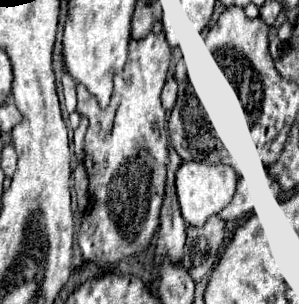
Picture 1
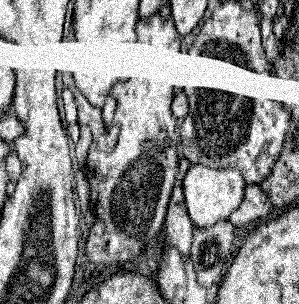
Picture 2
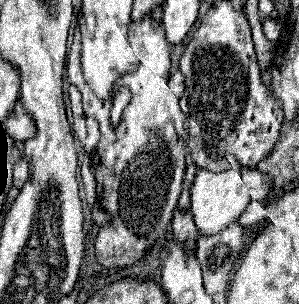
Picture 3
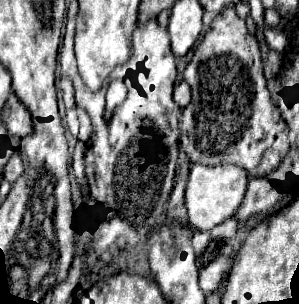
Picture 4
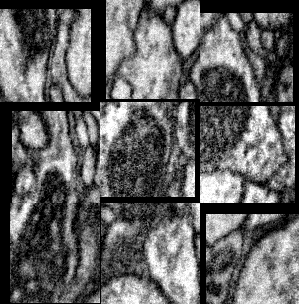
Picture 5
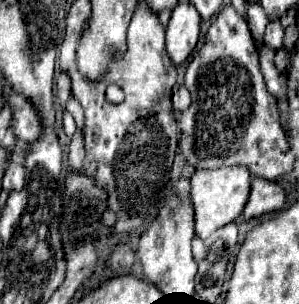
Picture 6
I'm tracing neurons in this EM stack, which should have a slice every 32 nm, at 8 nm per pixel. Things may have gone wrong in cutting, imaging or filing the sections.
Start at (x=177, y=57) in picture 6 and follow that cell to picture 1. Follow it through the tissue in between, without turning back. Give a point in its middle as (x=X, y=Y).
(x=195, y=7)

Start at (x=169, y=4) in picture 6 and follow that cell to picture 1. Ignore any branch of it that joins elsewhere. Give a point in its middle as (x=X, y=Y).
(x=151, y=2)

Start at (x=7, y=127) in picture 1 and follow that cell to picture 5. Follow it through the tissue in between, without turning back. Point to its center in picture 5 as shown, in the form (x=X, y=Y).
(x=35, y=134)

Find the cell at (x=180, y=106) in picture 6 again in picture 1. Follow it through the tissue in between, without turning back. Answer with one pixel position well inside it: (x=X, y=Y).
(x=169, y=95)

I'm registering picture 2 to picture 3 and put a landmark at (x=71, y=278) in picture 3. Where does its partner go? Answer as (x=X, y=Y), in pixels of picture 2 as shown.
(x=62, y=287)

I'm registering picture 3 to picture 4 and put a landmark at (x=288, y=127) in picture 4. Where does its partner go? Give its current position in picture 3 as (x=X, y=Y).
(x=282, y=120)

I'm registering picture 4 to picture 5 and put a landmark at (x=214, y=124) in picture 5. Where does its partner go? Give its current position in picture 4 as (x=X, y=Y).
(x=219, y=120)

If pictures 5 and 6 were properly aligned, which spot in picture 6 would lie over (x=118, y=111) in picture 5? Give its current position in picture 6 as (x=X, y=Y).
(x=123, y=117)

